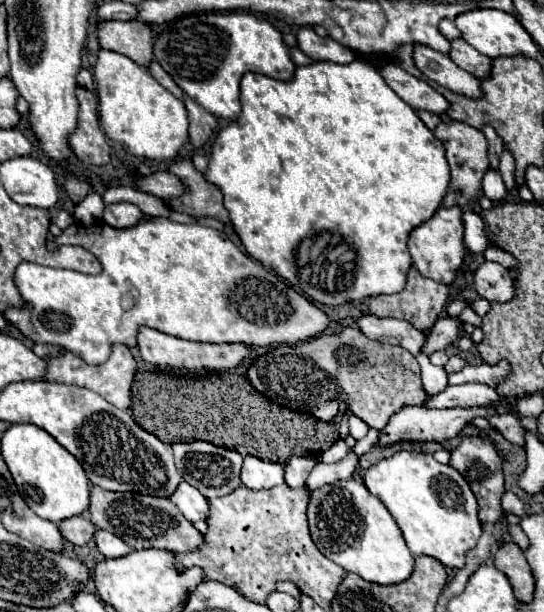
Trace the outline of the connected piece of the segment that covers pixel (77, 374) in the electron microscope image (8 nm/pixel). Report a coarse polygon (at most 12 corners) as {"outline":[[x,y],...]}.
{"outline":[[114,345],[102,365],[74,353],[48,359],[46,381],[86,387],[120,409],[132,405],[136,359]]}

